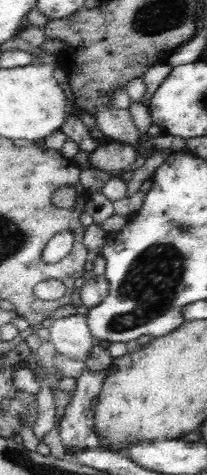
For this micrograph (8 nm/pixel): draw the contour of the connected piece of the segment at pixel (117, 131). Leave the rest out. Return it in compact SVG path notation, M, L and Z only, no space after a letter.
M101 109L95 116L95 122L106 141L115 140L119 143L135 145L142 136L134 125L128 109Z

